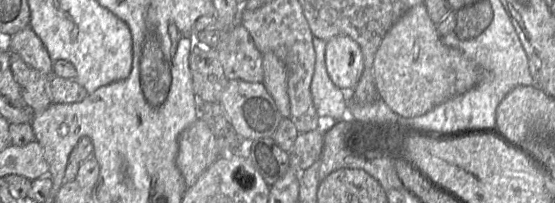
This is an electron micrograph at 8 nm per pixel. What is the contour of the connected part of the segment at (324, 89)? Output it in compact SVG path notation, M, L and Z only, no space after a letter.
M313 37L316 60L311 93L319 118L330 117L339 122L348 117L349 95L336 87L327 73L325 46L326 41Z

